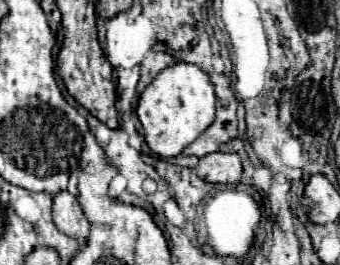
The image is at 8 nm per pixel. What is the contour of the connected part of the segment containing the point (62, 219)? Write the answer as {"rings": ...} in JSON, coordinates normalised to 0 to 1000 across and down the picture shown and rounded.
{"rings":[[[179,721],[156,743],[156,834],[174,872],[215,902],[250,902],[262,887],[262,834],[203,721]]]}

